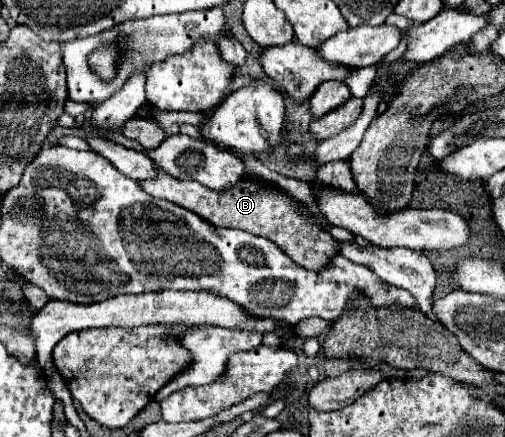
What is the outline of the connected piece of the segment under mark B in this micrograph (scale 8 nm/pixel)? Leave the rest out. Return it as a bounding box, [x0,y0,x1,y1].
[138,163,340,271]

